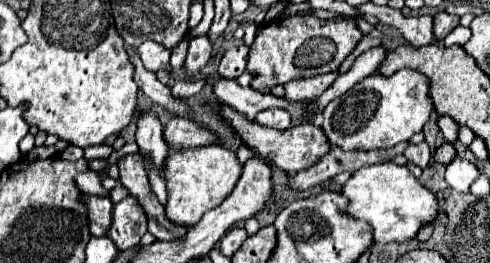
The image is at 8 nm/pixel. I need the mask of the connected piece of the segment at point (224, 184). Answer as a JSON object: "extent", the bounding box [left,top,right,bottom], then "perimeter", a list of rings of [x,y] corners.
{"extent":[164,144,242,226],"perimeter":[[[220,144],[204,146],[198,150],[188,148],[170,152],[164,170],[164,180],[168,188],[168,206],[166,206],[168,218],[182,226],[194,226],[208,210],[224,202],[224,198],[234,190],[240,176],[242,176],[242,164],[236,158],[236,152]]]}

